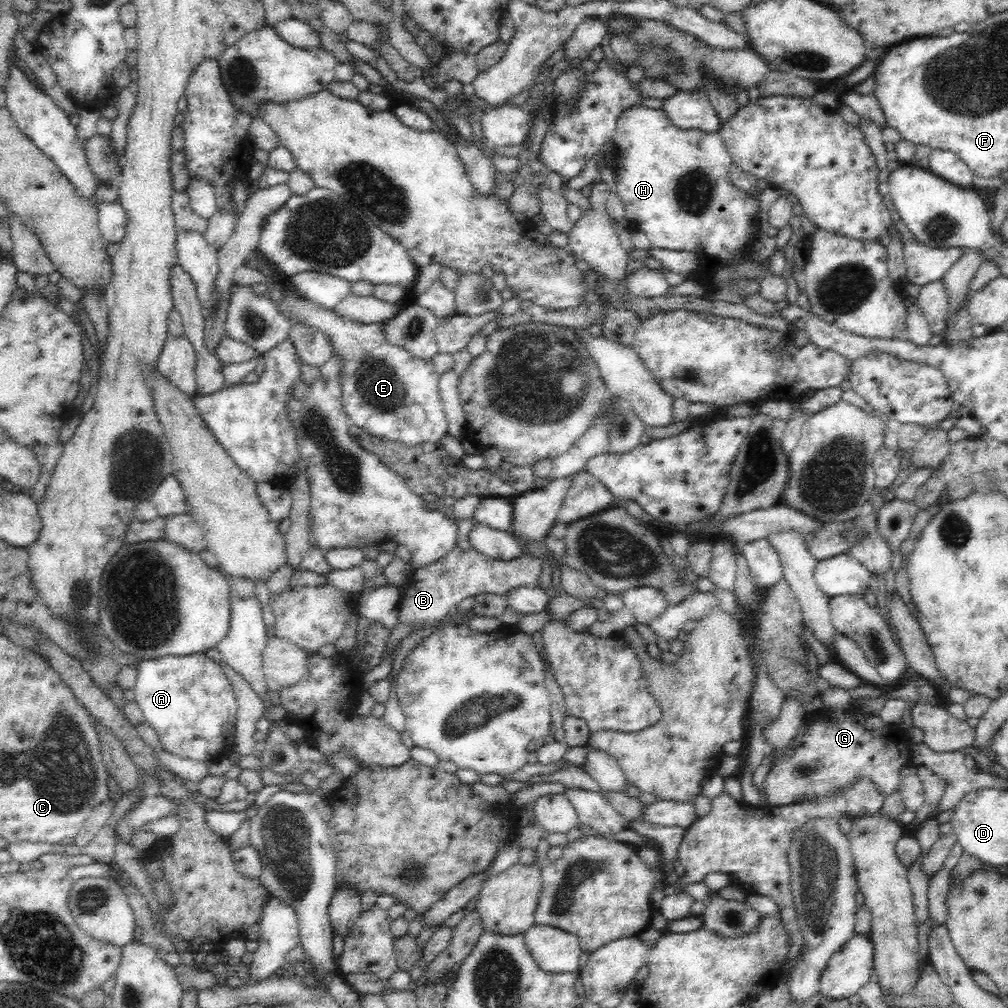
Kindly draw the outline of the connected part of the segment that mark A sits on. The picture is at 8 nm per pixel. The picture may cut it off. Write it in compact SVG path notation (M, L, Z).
M203 652L184 656L166 655L142 659L137 667L137 680L133 688L134 700L142 710L145 722L150 724L159 738L159 747L170 754L191 758L196 762L213 762L227 757L234 751L234 732L238 703L230 679L224 674L219 663Z

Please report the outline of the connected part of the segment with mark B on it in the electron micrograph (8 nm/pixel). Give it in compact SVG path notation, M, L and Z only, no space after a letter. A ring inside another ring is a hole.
M458 545L442 558L418 568L410 574L402 591L398 621L417 624L417 629L426 628L426 623L435 623L455 612L455 607L468 596L480 593L506 595L509 590L519 586L538 587L542 560L532 554L524 554L514 560L490 558L470 547L461 550Z

